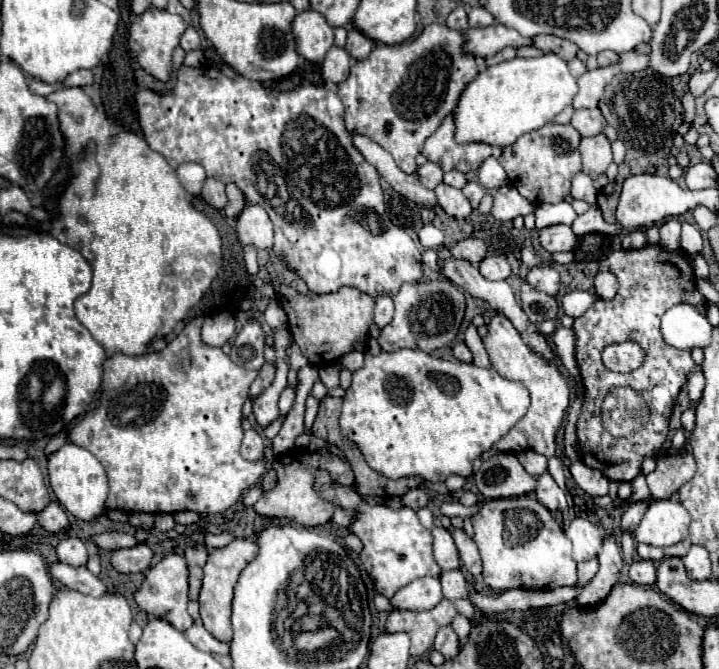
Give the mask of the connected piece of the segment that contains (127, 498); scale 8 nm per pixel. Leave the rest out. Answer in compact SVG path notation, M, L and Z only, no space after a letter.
M203 316L187 322L183 332L161 352L143 356L115 354L107 358L103 392L97 406L73 422L69 430L71 442L89 450L107 468L109 508L169 514L193 510L201 516L209 516L231 508L241 494L259 484L259 478L265 474L265 460L247 462L239 454L243 438L241 408L249 396L251 382L259 376L259 370L245 370L231 362L221 348L203 344L201 324Z

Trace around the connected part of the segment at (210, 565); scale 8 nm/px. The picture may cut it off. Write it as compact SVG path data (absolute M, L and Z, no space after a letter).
M235 538L231 544L223 548L215 548L209 552L209 560L203 568L203 586L199 594L199 604L201 604L201 620L205 630L213 634L221 642L231 642L231 598L233 598L233 586L241 574L241 570L257 556L257 544L249 538Z

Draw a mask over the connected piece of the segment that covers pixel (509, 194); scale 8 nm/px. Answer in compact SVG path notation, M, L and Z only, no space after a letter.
M501 186L495 194L493 194L493 208L491 208L491 216L495 220L513 220L517 216L525 216L529 212L533 212L533 204L523 198L515 186Z

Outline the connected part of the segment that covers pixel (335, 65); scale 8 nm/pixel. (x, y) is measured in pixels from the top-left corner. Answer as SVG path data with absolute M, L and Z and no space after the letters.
M333 46L327 52L327 56L323 60L323 66L321 66L325 82L329 82L329 84L345 82L345 78L349 76L349 64L351 64L351 56L343 48Z

